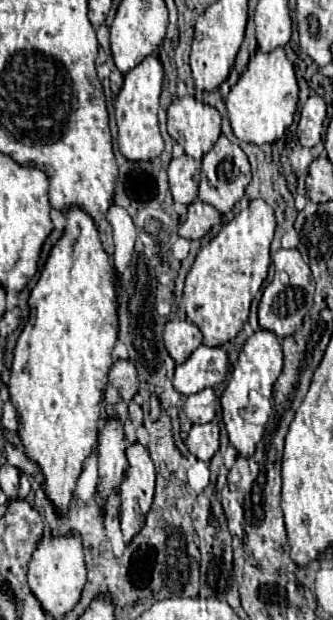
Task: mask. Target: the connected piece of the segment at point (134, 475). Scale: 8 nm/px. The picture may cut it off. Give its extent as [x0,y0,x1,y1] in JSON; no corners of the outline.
[120,442,156,544]

